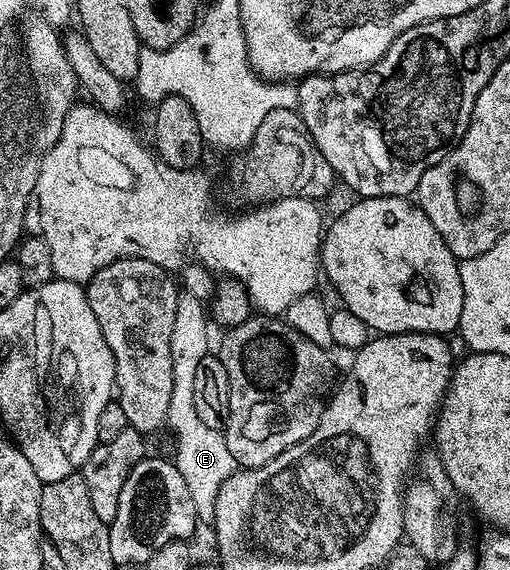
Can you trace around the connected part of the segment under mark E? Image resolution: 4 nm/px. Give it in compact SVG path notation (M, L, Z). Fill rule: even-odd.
M181 291L176 300L176 324L172 324L172 400L168 400L168 414L165 425L174 433L174 455L172 461L175 468L184 476L184 484L188 484L188 492L192 495L192 504L196 504L198 521L210 524L216 512L216 496L224 484L239 469L238 461L228 452L225 433L208 428L200 415L196 413L194 399L194 381L196 367L211 353L210 334L206 331L208 310L201 300L191 293Z

